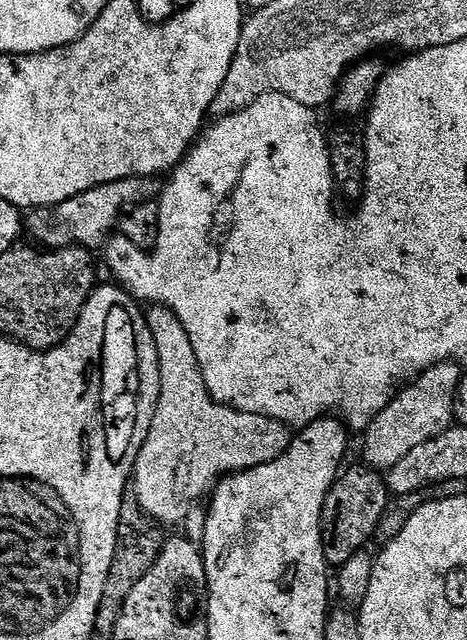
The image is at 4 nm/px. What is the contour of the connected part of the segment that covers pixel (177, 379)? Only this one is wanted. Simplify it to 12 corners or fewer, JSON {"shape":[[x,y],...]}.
{"shape":[[146,311],[159,406],[134,475],[177,519],[292,431],[216,402],[175,313]]}

